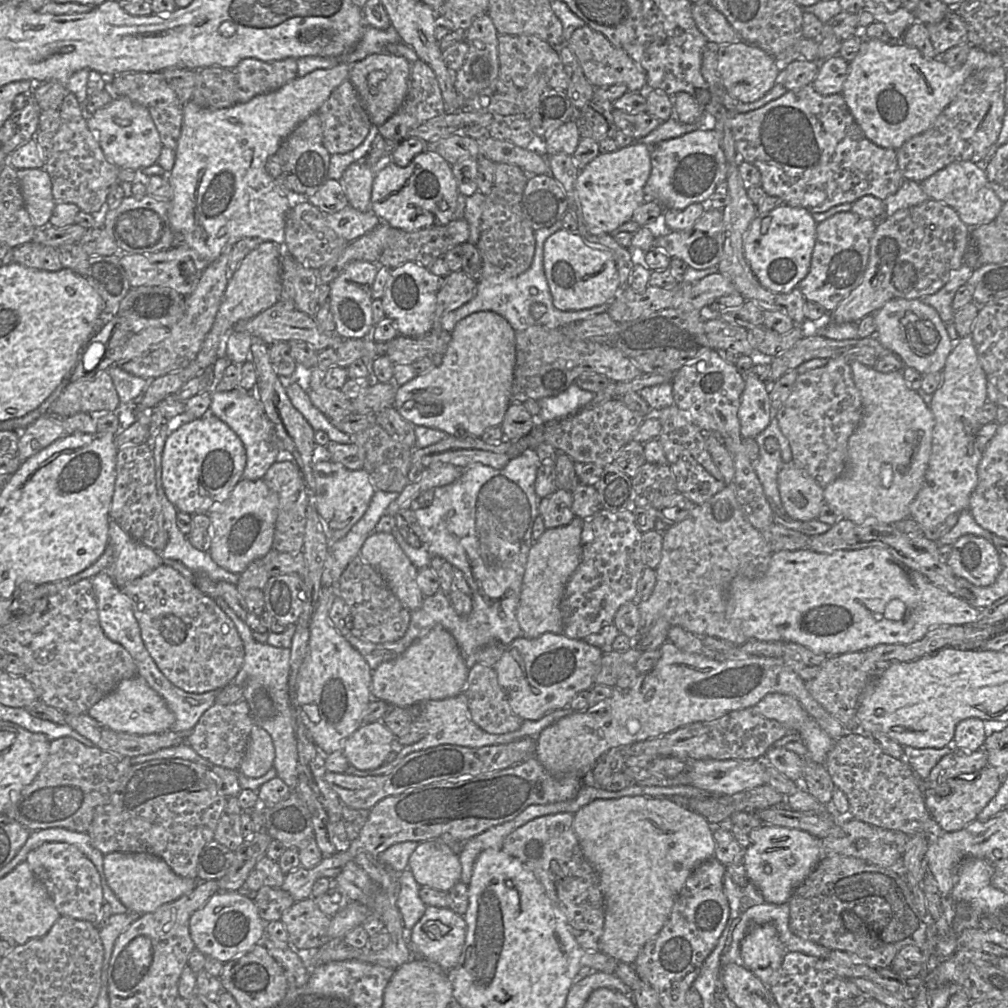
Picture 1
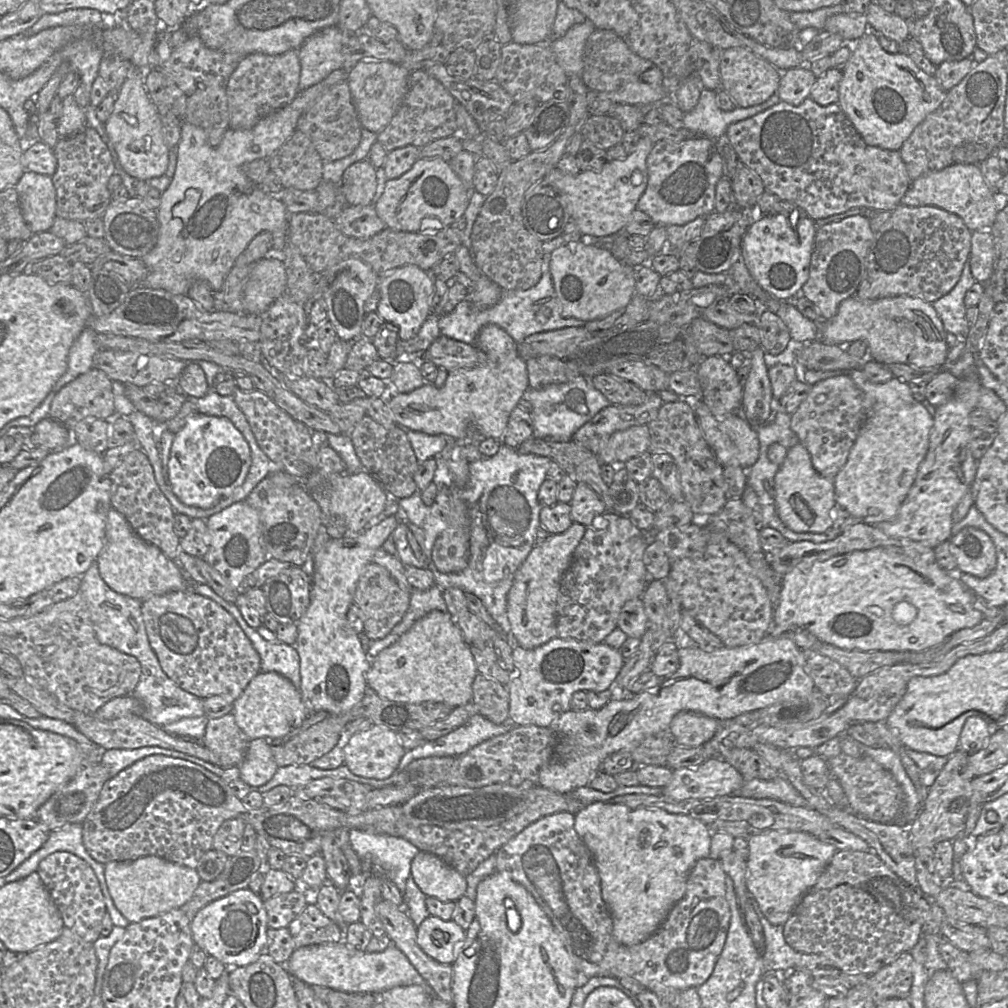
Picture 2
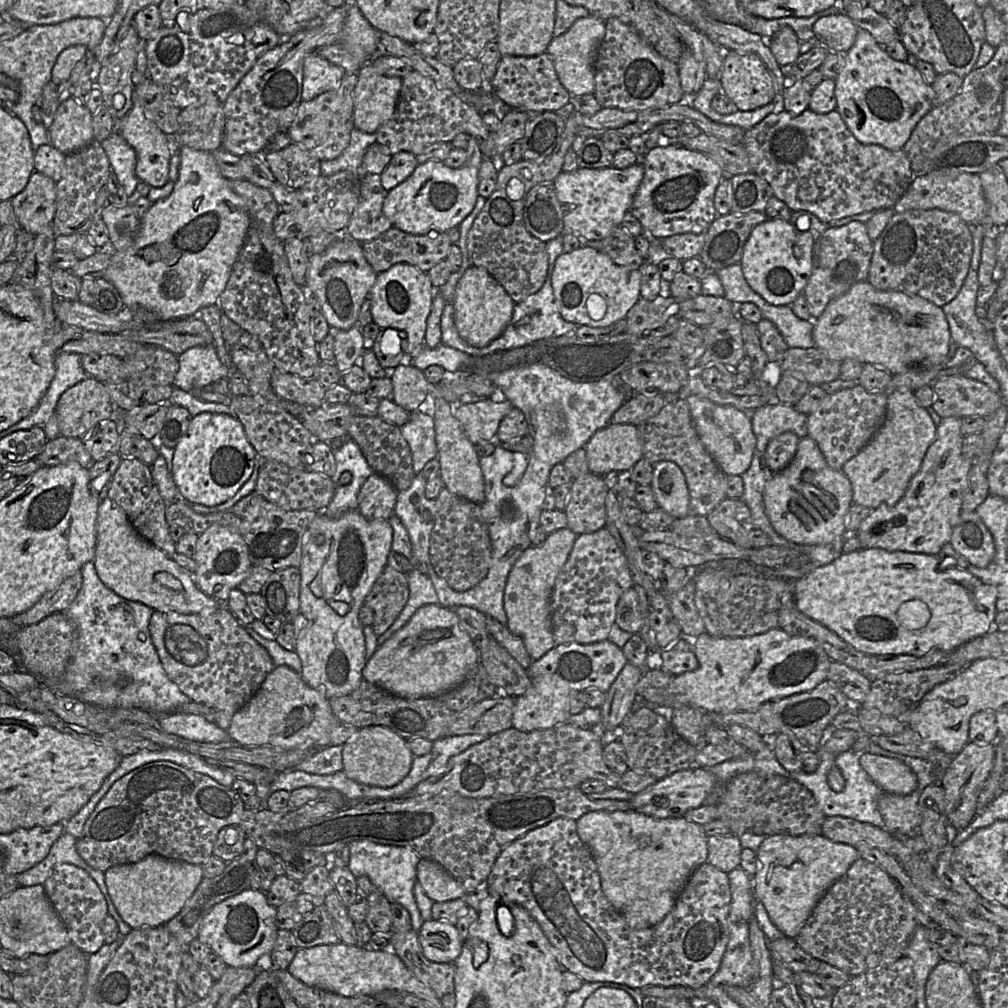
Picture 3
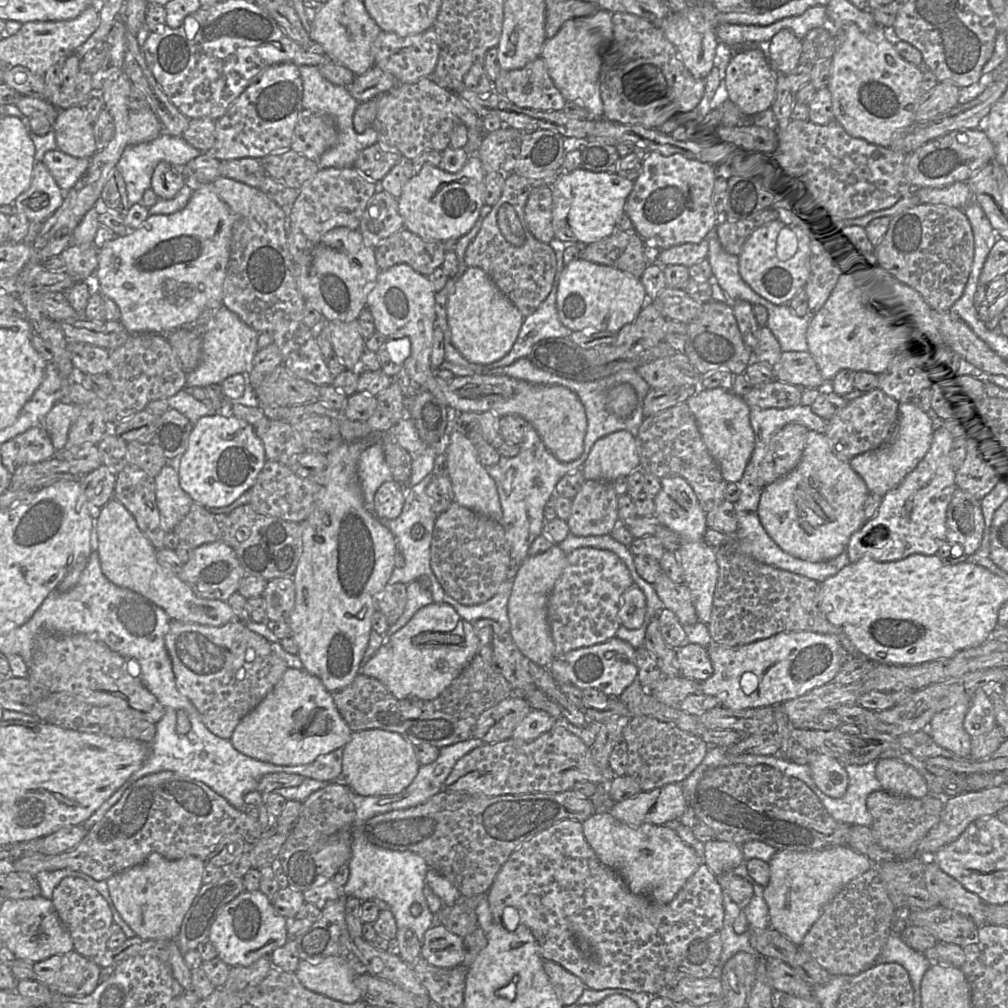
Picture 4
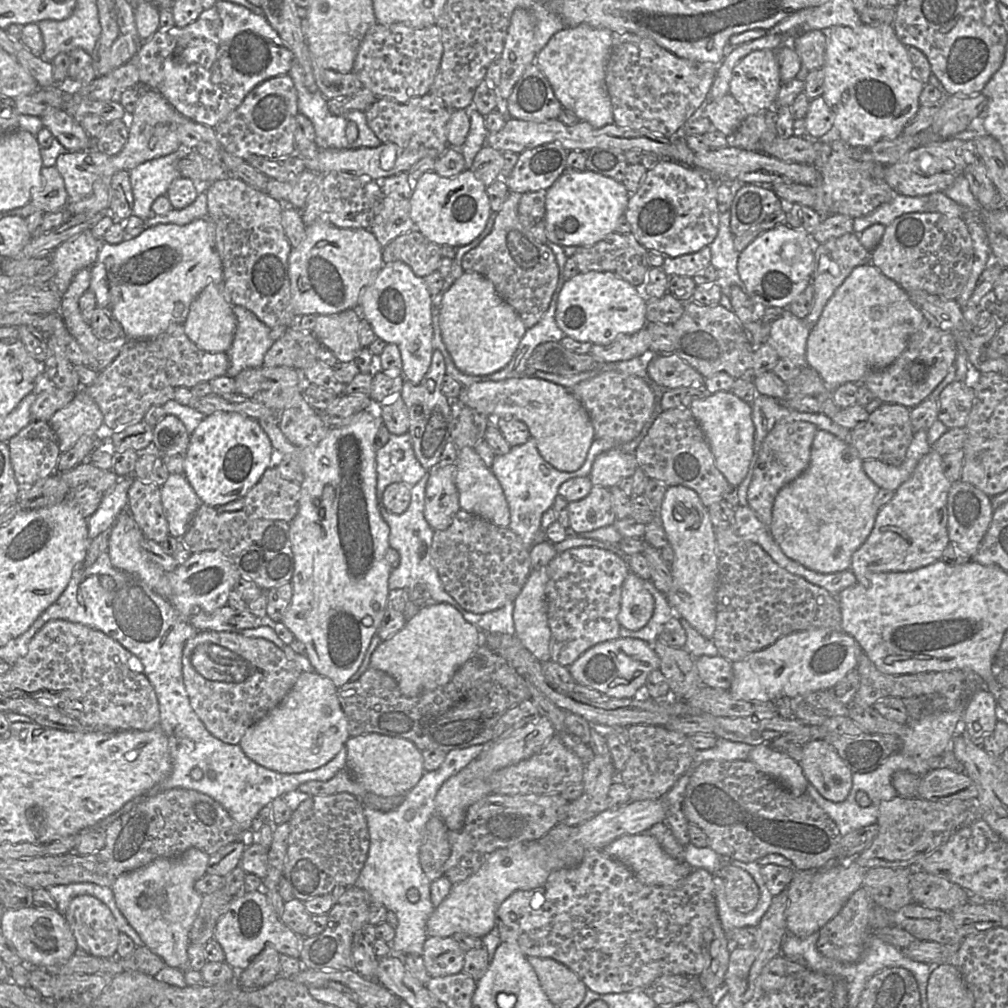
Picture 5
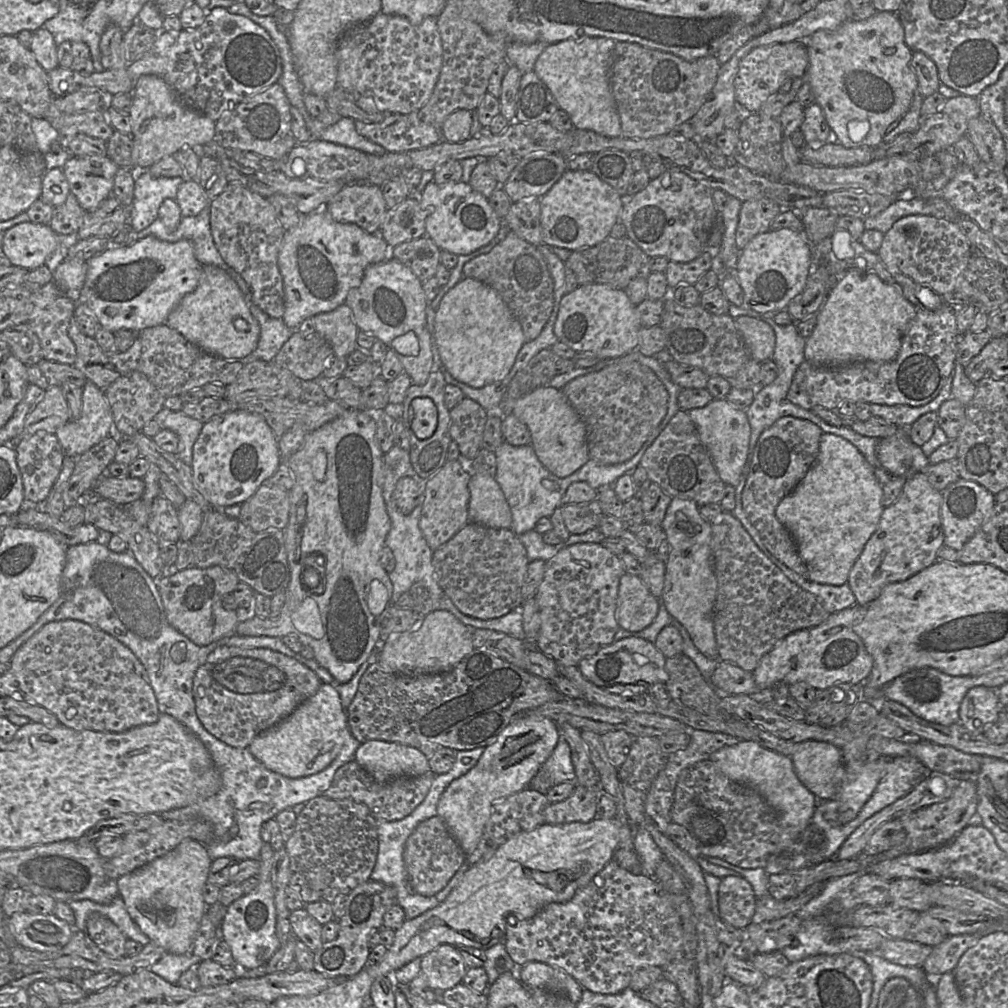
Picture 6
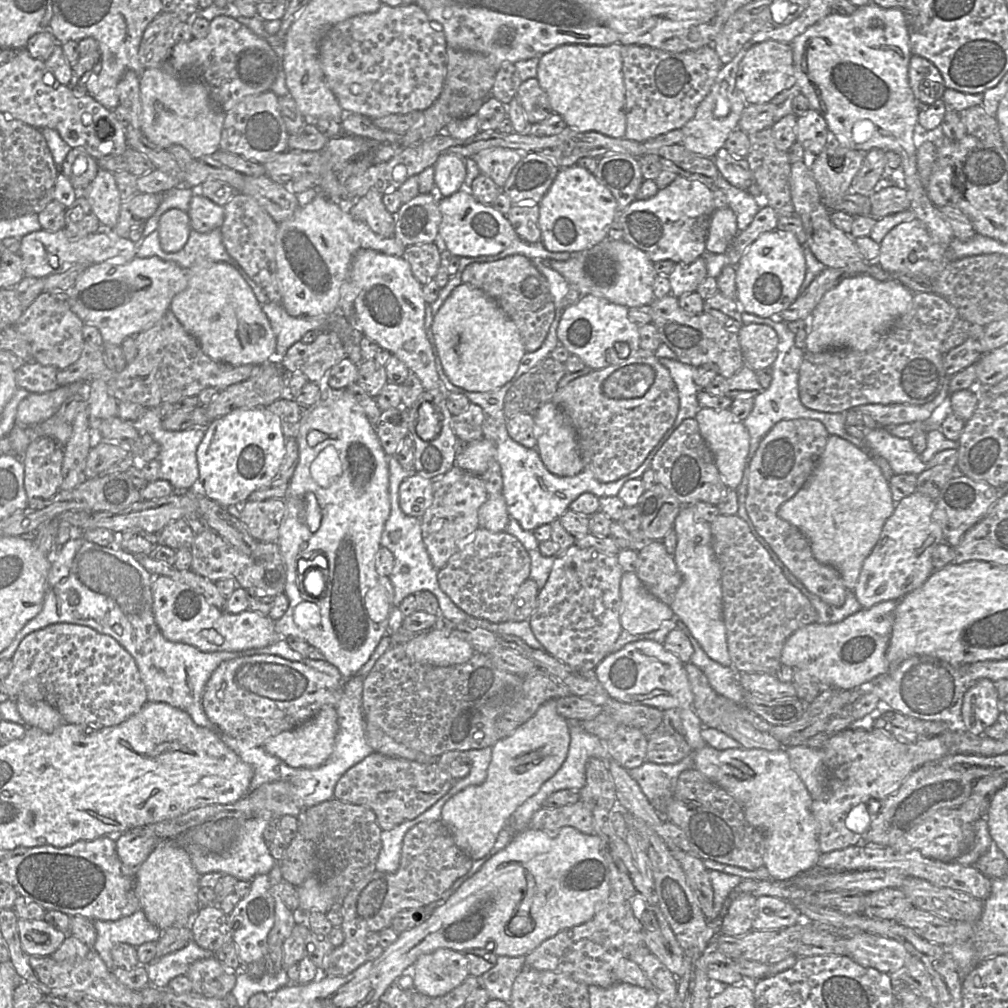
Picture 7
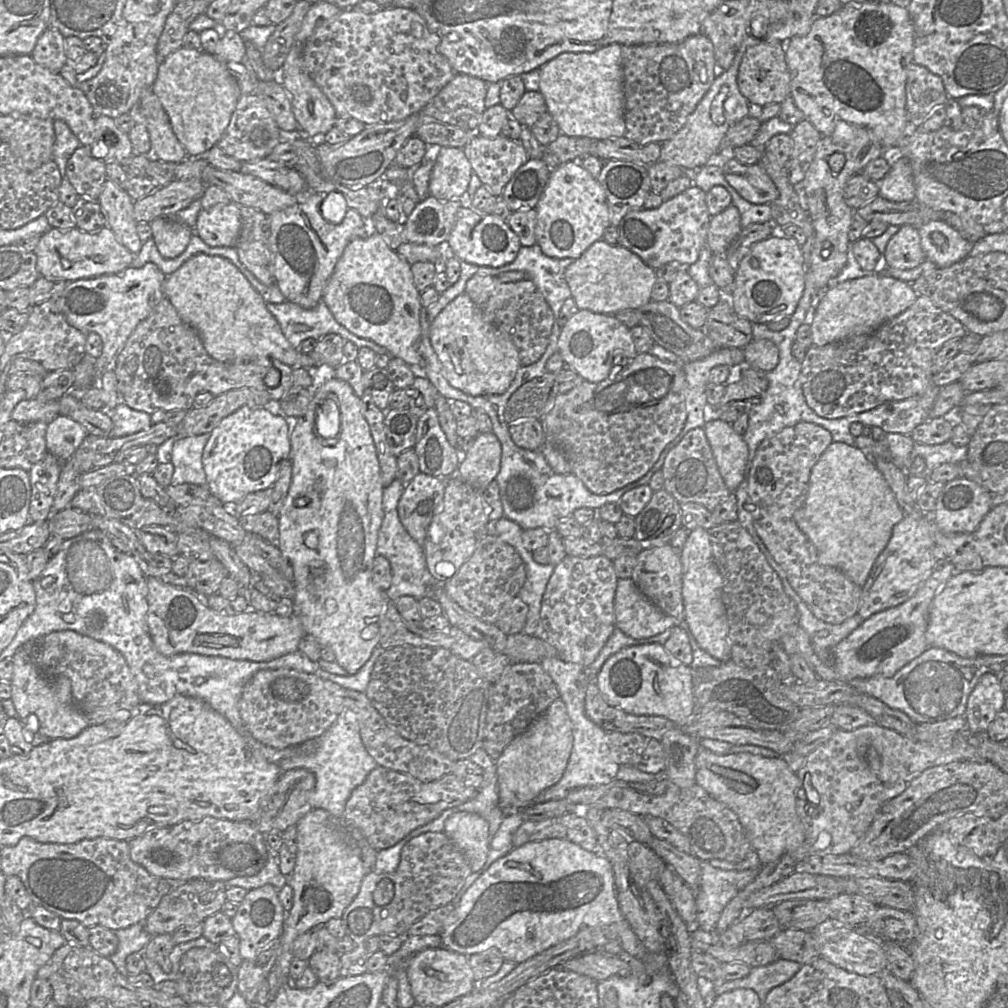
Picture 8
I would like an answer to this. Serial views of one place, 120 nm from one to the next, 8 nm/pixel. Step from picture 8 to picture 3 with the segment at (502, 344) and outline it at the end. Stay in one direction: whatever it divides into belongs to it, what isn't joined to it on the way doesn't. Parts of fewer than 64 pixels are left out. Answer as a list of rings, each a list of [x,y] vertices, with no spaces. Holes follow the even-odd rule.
[[[469,267],[457,284],[453,301],[454,321],[459,335],[471,346],[487,347],[510,323],[515,304],[505,289],[485,268]]]

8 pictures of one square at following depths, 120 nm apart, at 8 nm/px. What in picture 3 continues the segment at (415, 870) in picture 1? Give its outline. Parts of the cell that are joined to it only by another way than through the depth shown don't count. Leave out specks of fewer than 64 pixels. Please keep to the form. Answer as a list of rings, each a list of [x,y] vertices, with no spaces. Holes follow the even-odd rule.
[[[421,858],[416,867],[417,881],[434,902],[464,898],[464,886],[437,862]]]

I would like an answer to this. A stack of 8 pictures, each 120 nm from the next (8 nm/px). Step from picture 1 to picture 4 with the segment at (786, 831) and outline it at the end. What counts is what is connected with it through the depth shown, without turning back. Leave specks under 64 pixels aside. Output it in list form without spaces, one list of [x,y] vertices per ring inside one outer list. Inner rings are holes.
[[[848,846],[808,852],[777,850],[768,864],[770,879],[763,888],[763,897],[769,910],[770,927],[798,947],[831,899],[851,880],[874,867],[867,856]]]

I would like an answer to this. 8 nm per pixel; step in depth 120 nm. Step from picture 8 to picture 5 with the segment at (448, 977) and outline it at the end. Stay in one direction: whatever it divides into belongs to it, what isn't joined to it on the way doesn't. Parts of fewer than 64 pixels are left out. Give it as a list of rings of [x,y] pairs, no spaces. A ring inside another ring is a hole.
[[[428,936],[424,942],[422,958],[430,977],[443,977],[460,973],[465,952],[450,937]]]

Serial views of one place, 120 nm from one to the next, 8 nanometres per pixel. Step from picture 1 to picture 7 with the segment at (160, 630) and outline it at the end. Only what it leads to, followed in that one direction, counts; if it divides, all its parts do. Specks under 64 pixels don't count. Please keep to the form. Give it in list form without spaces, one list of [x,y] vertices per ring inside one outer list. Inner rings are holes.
[[[256,654],[222,662],[205,685],[202,705],[209,720],[224,733],[248,746],[263,747],[268,739],[295,729],[324,706],[336,706],[342,694],[343,681],[302,662]]]

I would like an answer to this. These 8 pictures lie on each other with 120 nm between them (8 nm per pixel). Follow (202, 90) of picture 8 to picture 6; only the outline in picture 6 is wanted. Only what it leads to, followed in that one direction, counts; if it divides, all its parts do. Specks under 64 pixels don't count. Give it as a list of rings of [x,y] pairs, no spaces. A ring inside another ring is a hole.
[[[142,75],[138,79],[129,115],[133,140],[131,158],[135,172],[147,170],[164,157],[186,148],[193,148],[198,152],[199,147],[215,139],[216,122],[186,107],[169,85],[155,75]]]

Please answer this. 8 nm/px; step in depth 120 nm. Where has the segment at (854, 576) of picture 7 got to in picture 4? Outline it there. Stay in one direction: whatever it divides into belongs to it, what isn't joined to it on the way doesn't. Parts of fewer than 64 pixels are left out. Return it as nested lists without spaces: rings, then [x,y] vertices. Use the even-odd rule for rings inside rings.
[[[809,430],[797,467],[763,488],[758,515],[782,550],[811,562],[827,561],[845,551],[851,535],[865,523],[863,506],[869,494],[849,461],[839,460],[833,454],[826,435]]]

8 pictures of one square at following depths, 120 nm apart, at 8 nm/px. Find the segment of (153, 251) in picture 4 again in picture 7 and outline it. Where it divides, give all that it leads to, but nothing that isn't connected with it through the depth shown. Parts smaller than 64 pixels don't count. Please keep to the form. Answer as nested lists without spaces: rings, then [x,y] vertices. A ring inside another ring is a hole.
[[[135,257],[128,262],[101,262],[89,266],[68,292],[72,311],[83,321],[97,327],[103,345],[121,346],[128,336],[150,328],[170,309],[173,297],[188,284],[186,269],[158,257]]]

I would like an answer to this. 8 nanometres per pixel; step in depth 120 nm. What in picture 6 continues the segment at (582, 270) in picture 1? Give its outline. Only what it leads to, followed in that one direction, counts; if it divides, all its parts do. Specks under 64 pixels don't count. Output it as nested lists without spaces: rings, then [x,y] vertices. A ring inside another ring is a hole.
[[[604,284],[578,286],[560,302],[554,333],[576,352],[591,352],[599,360],[616,359],[636,350],[642,324],[626,292]]]

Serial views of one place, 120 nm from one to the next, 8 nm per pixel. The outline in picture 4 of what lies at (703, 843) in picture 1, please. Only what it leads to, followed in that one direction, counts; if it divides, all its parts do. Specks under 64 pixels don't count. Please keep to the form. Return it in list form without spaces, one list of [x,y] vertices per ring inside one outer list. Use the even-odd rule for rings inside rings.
[[[606,811],[592,814],[582,822],[582,826],[585,839],[598,859],[605,866],[618,872],[628,890],[636,895],[647,896],[659,905],[670,903],[703,863],[703,859],[699,857],[695,850],[686,844],[673,829],[665,825],[642,824],[640,826],[630,826],[617,820],[609,811]]]

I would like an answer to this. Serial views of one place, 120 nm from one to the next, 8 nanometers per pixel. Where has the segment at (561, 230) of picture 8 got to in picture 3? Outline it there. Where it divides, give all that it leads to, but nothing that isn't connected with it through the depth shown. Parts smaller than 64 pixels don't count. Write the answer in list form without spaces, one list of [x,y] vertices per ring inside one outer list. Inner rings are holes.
[[[642,162],[625,169],[578,168],[572,172],[561,172],[553,183],[563,211],[564,234],[583,236],[587,240],[605,239],[615,228],[620,227],[626,212],[630,212],[643,175]]]

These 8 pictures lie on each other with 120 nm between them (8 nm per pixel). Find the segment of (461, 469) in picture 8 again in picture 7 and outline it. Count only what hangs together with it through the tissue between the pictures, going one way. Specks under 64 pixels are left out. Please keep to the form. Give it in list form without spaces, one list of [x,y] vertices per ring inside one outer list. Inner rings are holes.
[[[483,438],[469,443],[465,451],[457,455],[455,465],[460,469],[481,476],[496,460],[496,443]]]

